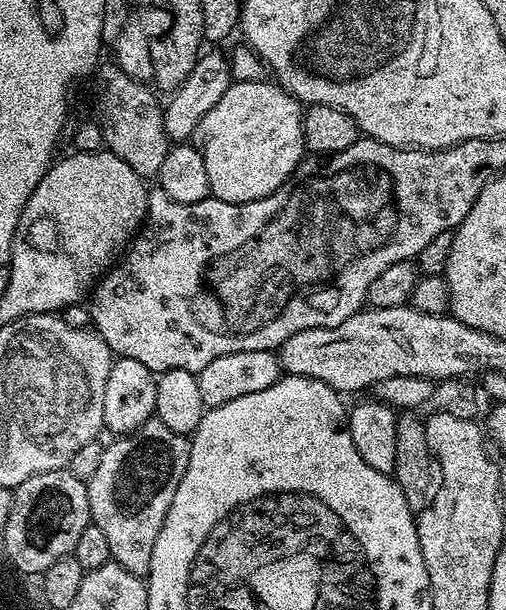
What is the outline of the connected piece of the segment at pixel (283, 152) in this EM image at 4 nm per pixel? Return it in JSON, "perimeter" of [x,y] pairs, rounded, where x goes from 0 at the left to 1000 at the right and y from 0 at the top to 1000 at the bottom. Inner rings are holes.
{"perimeter":[[[542,133],[458,134],[445,159],[437,159],[437,166],[413,179],[397,203],[397,221],[403,221],[397,246],[405,257],[405,279],[413,282],[419,321],[455,333],[490,333],[538,320],[603,259],[601,187],[591,164]]]}

